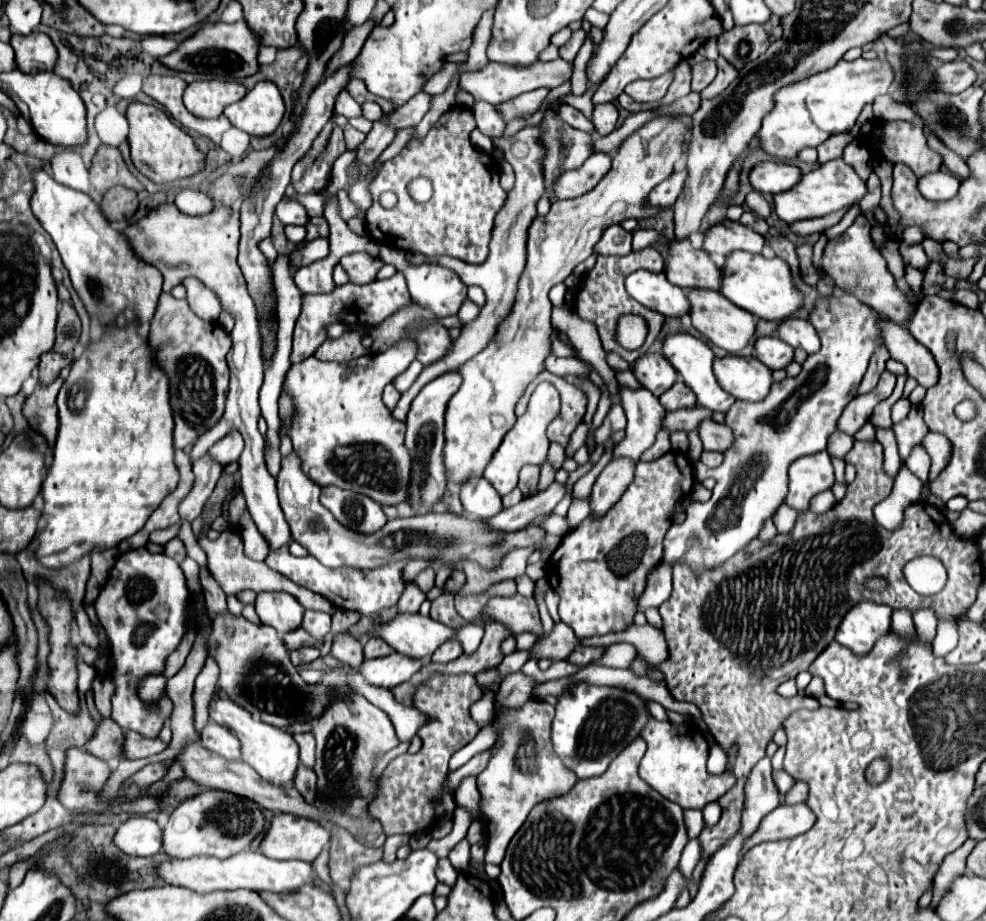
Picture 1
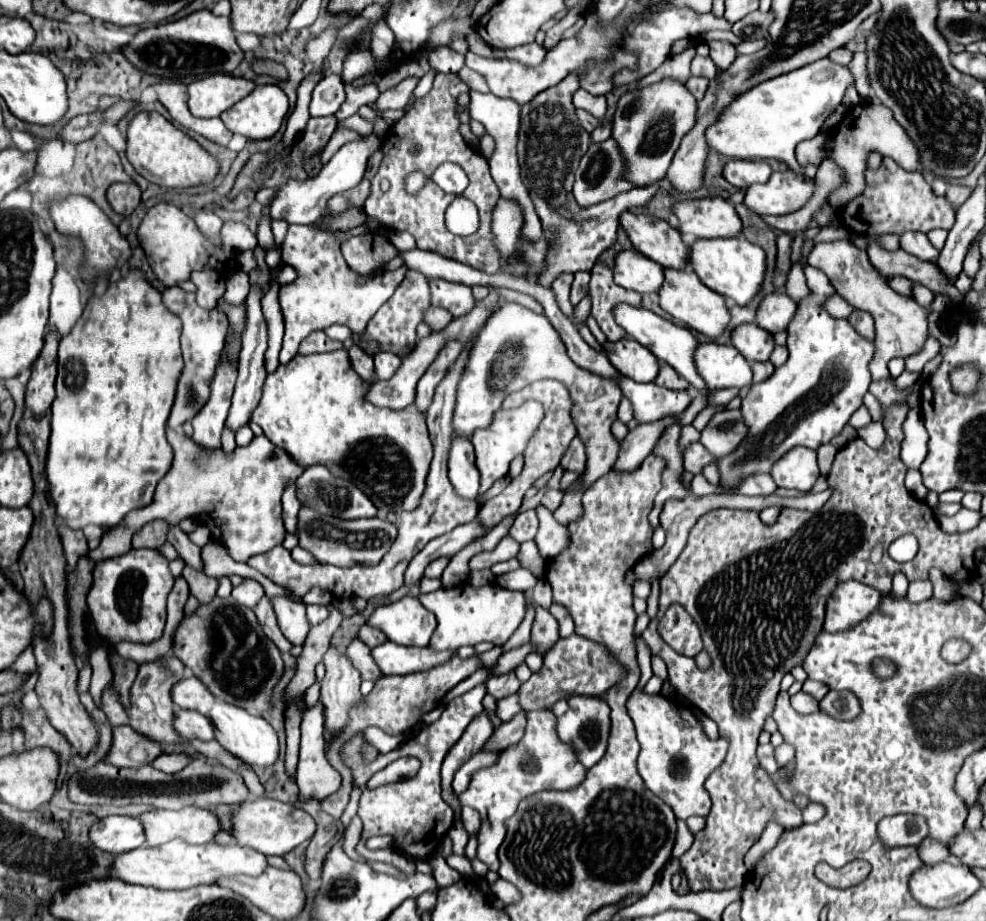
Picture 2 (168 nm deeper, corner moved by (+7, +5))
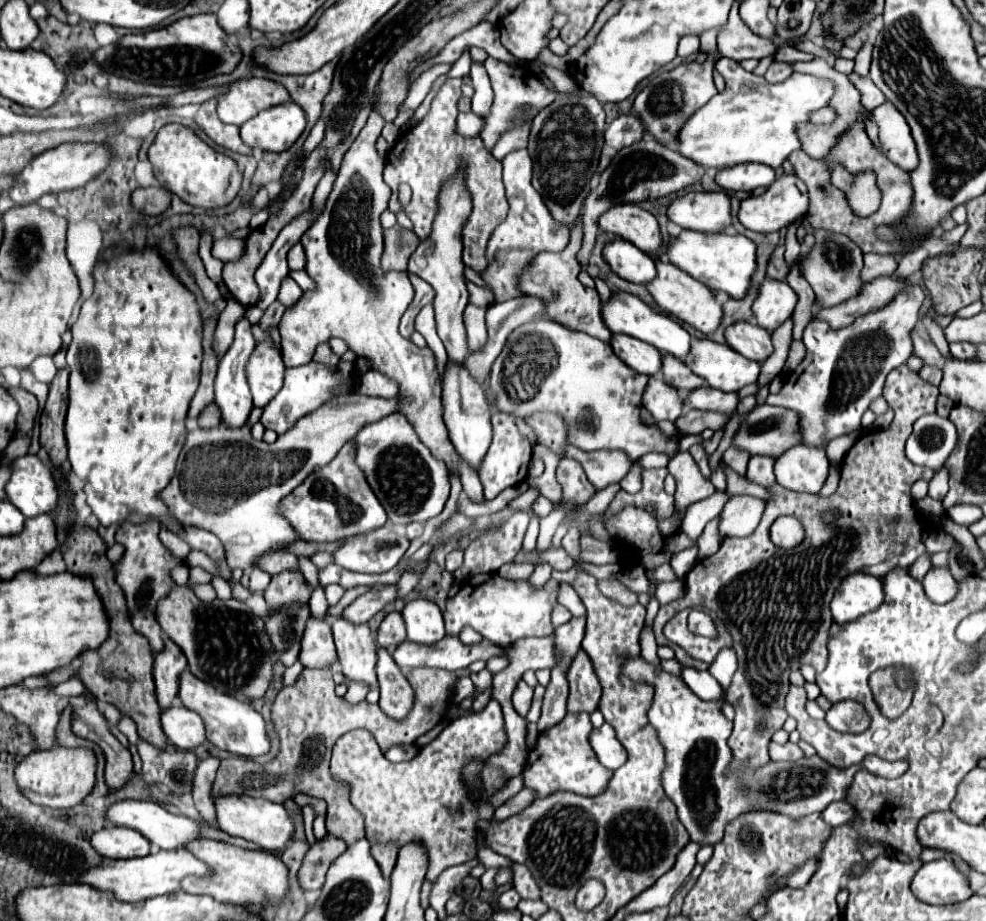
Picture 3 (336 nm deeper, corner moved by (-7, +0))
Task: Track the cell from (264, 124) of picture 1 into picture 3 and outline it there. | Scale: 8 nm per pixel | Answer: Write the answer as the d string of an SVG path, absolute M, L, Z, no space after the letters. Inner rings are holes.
M295 102L263 110L241 126L241 138L251 148L283 152L291 148L305 130L305 114Z

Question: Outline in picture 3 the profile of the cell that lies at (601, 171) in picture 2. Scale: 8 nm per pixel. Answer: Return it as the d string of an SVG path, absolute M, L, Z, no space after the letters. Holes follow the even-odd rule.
M645 136L645 140L637 142L635 146L627 146L619 150L617 158L611 162L611 166L601 174L601 180L597 188L587 196L583 215L583 239L580 251L577 254L577 261L581 270L586 269L589 258L595 244L595 236L599 232L597 218L611 208L611 204L617 202L643 202L643 200L655 200L667 194L673 194L677 190L683 190L695 182L699 182L705 174L705 168L687 160L677 150L667 148L665 144L653 140L651 136Z

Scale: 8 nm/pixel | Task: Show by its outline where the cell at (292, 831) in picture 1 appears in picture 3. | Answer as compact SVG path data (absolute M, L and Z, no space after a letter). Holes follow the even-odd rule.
M223 796L215 800L215 808L219 810L219 828L231 836L241 836L265 850L283 848L293 836L293 820L281 804L275 804L265 798L239 798L239 796Z

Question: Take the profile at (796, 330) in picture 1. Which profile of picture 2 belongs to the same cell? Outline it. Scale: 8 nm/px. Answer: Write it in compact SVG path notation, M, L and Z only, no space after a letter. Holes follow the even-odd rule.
M785 293L767 295L757 311L757 325L769 333L787 331L791 319L797 313L797 303Z

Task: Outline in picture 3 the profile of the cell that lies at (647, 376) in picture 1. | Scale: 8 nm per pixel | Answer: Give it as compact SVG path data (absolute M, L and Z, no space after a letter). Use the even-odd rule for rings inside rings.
M613 334L611 346L613 352L635 372L653 376L661 370L661 354L655 346L647 346L647 342L639 342L627 334Z

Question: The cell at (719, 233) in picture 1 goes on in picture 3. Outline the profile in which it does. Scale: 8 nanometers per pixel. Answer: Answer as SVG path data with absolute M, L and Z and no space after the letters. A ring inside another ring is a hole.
M687 192L667 208L667 218L687 230L723 232L731 226L731 204L725 192Z

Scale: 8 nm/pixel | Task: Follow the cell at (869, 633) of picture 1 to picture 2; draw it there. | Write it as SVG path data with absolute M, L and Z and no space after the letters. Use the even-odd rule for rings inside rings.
M843 581L829 597L823 629L827 633L847 631L875 613L875 609L879 609L879 603L881 593L877 589L859 581Z

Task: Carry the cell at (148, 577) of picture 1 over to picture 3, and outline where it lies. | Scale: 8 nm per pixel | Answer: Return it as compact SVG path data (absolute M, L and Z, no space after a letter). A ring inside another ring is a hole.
M149 518L147 522L139 522L139 524L125 522L119 526L119 530L115 534L115 540L125 546L125 554L123 554L121 562L115 564L117 582L125 592L135 630L149 640L153 652L159 652L163 648L163 630L155 620L155 608L157 608L157 602L161 598L165 598L173 586L169 570L181 564L181 560L171 556L171 552L161 544L159 528L161 528L159 520Z

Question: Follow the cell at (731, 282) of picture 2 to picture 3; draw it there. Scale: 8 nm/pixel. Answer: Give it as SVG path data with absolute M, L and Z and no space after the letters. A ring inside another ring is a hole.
M683 230L673 238L667 248L667 256L675 266L703 282L707 288L723 290L731 298L745 296L755 272L755 244L743 234L699 234L693 230Z

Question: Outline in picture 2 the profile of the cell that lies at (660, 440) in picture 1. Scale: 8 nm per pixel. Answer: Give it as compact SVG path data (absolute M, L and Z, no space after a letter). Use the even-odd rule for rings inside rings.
M669 425L669 429L663 431L663 435L659 437L659 441L657 441L655 449L653 449L655 455L663 457L667 462L666 470L662 475L663 487L659 491L659 495L657 495L657 499L655 499L655 507L653 507L651 515L649 515L649 521L651 521L653 529L659 525L659 513L663 509L663 503L667 499L671 499L671 497L687 495L687 489L683 489L683 485L679 483L679 477L681 477L681 473L685 469L683 469L683 455L679 451L677 441L679 441L679 427Z

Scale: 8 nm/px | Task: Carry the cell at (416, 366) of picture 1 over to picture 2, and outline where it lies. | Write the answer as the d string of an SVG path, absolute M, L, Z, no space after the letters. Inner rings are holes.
M377 353L375 355L375 373L377 373L379 381L391 379L399 367L401 367L401 357L395 357L393 353Z

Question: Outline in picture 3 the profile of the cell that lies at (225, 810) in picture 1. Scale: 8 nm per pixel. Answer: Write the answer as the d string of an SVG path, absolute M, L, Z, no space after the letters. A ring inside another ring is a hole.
M117 800L109 806L105 812L105 820L115 826L127 826L133 830L139 830L153 846L159 846L161 850L177 850L179 846L185 846L187 842L201 838L199 824L185 816L175 816L161 808L155 802L143 802L143 800Z

